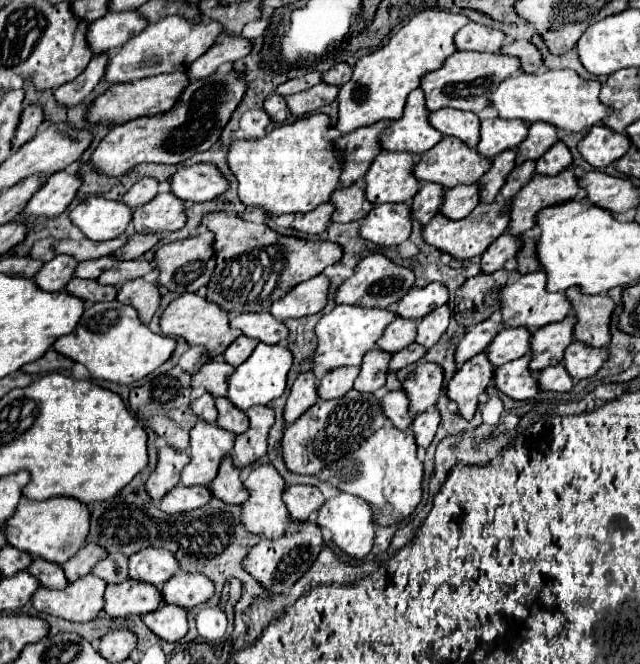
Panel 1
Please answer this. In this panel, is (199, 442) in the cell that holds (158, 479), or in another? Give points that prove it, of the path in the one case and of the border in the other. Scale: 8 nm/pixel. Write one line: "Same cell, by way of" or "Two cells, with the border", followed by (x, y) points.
Two cells, with the border (180, 484), (181, 472), (183, 471), (183, 468), (189, 463), (190, 460), (187, 452)

